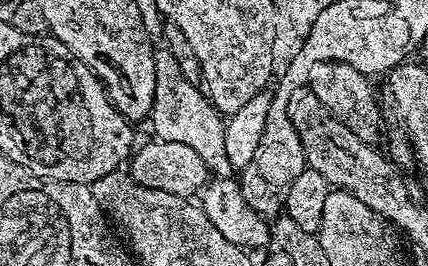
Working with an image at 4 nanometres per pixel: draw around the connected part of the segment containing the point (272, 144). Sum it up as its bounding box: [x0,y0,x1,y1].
[238,89,306,219]

